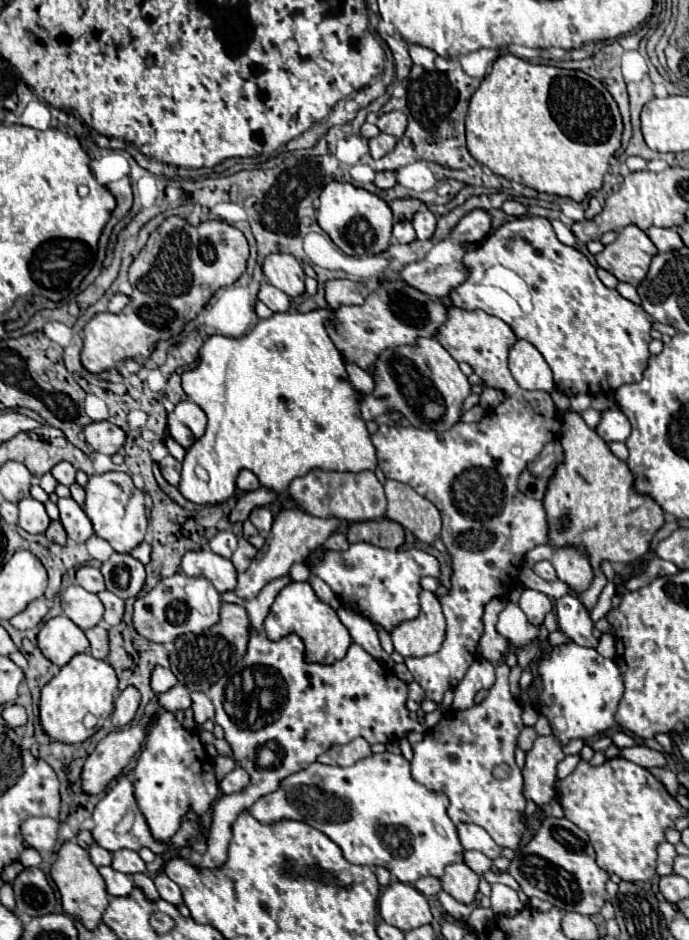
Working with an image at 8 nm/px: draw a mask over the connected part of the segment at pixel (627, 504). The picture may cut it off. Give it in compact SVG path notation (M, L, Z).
M568 413L562 421L562 435L564 447L564 463L556 469L552 483L548 485L544 507L548 513L550 525L550 545L556 543L584 543L588 547L588 555L592 555L592 567L598 569L602 559L610 559L612 563L632 563L650 551L650 541L656 531L664 525L664 511L662 507L648 495L642 495L634 489L634 475L624 461L620 461L608 447L608 443L592 431L578 413Z

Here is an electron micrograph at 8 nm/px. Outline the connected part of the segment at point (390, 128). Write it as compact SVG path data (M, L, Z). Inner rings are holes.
M400 111L384 113L384 115L378 117L376 125L378 125L378 129L382 133L390 133L390 135L394 135L394 137L400 139L404 135L404 131L406 131L406 115L400 113Z

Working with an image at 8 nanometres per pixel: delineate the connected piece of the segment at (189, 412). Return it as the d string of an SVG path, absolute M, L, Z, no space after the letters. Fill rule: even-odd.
M190 399L180 401L174 413L168 415L168 429L172 439L184 449L188 449L194 441L198 441L204 435L206 413Z

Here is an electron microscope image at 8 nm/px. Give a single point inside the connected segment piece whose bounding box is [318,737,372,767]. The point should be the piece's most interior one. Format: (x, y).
(342, 755)

